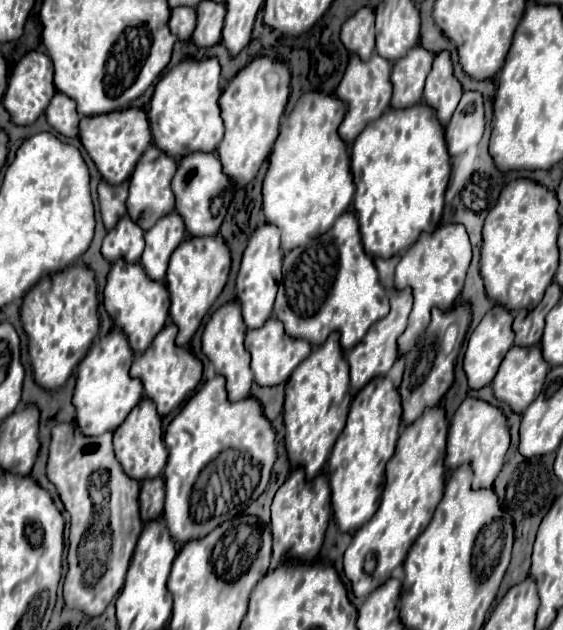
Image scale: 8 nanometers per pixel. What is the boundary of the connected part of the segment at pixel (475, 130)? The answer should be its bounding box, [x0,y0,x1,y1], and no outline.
[445,92,483,156]

